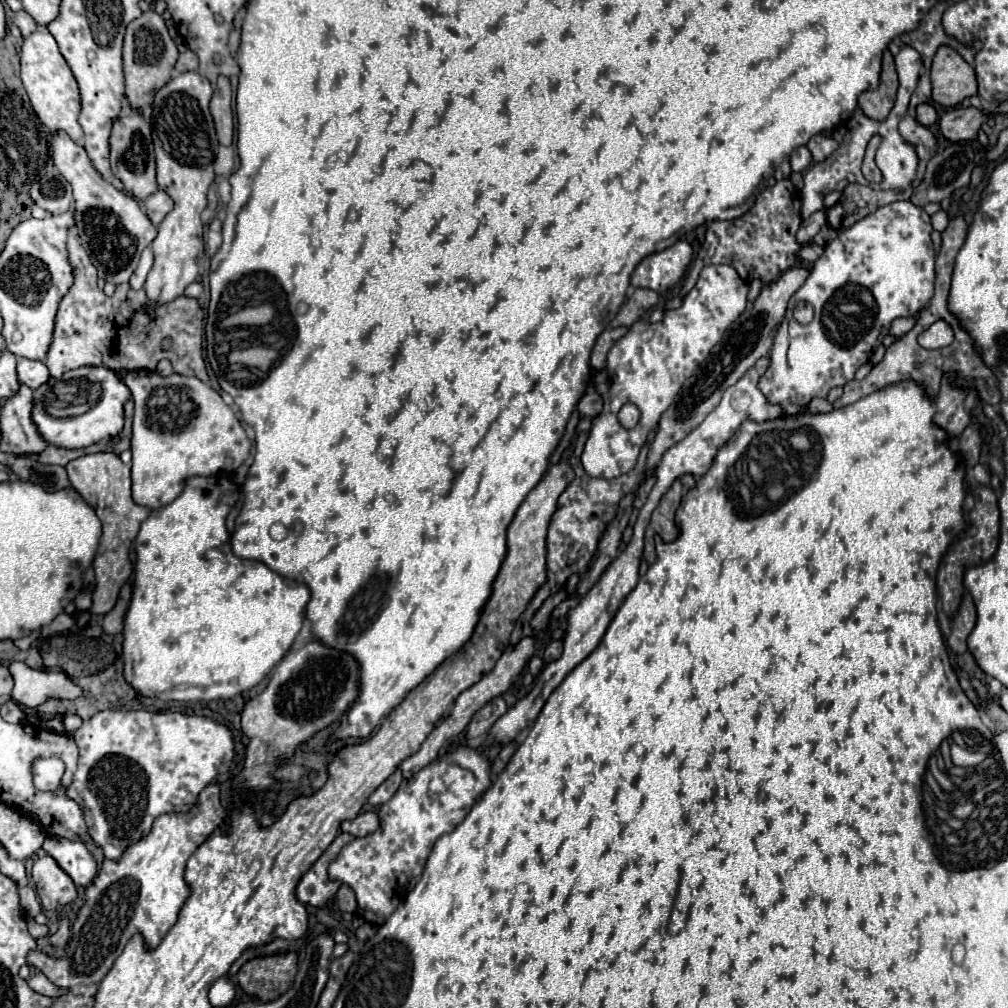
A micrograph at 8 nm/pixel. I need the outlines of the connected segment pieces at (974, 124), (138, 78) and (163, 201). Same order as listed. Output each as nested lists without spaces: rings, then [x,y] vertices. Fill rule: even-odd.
[[[954,107],[948,109],[942,117],[940,117],[940,131],[946,139],[950,141],[970,141],[976,139],[978,129],[982,125],[982,117],[986,117],[982,113],[982,109],[976,107]]]
[[[144,11],[138,19],[134,19],[126,27],[124,35],[124,77],[126,77],[126,99],[134,109],[144,109],[152,103],[154,93],[170,79],[174,63],[178,59],[178,49],[168,29],[164,25],[162,15],[156,11]]]
[[[158,189],[154,195],[150,195],[150,199],[144,201],[144,207],[146,207],[148,219],[150,219],[154,225],[160,225],[162,219],[172,211],[174,201],[166,195],[166,191]]]

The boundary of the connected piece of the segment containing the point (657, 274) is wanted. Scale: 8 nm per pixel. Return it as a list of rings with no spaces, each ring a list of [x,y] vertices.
[[[676,241],[672,247],[652,253],[632,273],[634,287],[646,287],[656,293],[664,293],[668,287],[676,285],[686,267],[692,261],[692,247],[688,241]]]

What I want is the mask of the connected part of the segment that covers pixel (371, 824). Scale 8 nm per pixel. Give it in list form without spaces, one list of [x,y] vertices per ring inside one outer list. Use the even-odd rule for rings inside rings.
[[[374,811],[360,813],[356,819],[342,823],[342,831],[350,833],[354,837],[366,837],[366,835],[374,833],[378,827],[380,827],[380,819],[378,819],[378,815]]]

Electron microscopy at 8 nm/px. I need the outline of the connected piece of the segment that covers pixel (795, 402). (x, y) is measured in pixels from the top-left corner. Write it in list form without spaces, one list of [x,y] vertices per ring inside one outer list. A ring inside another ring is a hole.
[[[896,201],[840,231],[838,237],[824,247],[824,253],[810,269],[806,283],[788,303],[770,349],[770,367],[758,381],[758,389],[764,393],[768,403],[780,405],[784,415],[804,413],[813,398],[825,398],[832,387],[842,387],[854,379],[856,369],[870,359],[872,349],[876,349],[882,333],[890,329],[894,319],[914,317],[922,307],[926,307],[934,293],[934,249],[930,233],[932,223],[924,209],[910,201]],[[798,301],[808,301],[814,307],[814,319],[808,325],[800,325],[793,317]]]

